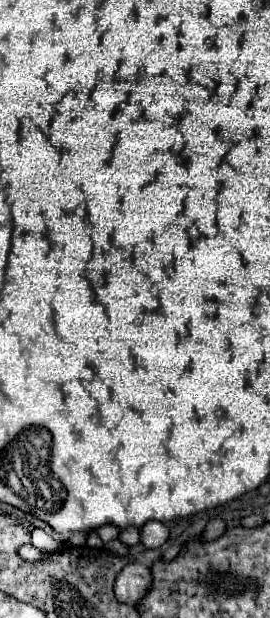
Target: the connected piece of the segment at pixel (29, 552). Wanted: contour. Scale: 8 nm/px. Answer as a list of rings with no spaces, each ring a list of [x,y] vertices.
[[[27,543],[20,547],[19,555],[22,557],[22,559],[34,561],[34,559],[40,559],[40,557],[44,557],[46,553],[44,553],[44,551],[40,551],[40,549],[36,549],[36,547],[34,547],[34,545],[31,543]]]

